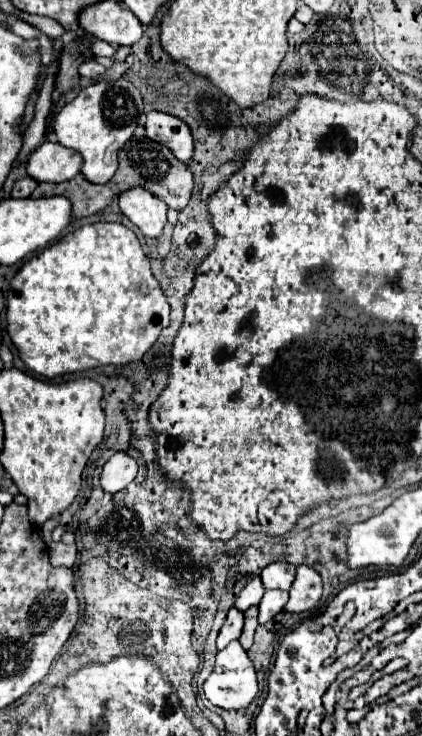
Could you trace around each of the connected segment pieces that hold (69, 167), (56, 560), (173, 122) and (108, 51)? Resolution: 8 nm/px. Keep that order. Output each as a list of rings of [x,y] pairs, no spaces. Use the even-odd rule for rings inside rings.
[[[44,142],[38,146],[26,164],[26,172],[36,182],[64,182],[74,178],[82,168],[80,154],[60,146],[58,142]]]
[[[52,542],[48,552],[50,552],[52,566],[74,566],[76,562],[76,544]]]
[[[164,112],[146,114],[146,136],[162,146],[166,146],[178,160],[190,162],[194,152],[194,140],[190,128],[176,116]]]
[[[92,40],[90,42],[90,52],[94,54],[94,56],[114,56],[114,52],[116,52],[116,48],[112,46],[112,44],[108,44],[108,42],[102,42],[102,40]]]

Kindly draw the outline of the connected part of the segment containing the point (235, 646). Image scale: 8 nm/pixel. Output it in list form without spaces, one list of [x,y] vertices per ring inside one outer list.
[[[238,640],[228,644],[224,650],[216,654],[216,666],[214,672],[208,676],[204,682],[204,694],[212,702],[212,706],[222,708],[222,710],[242,710],[248,708],[250,702],[258,694],[258,682],[256,682],[256,672],[254,666],[246,654],[246,650],[240,646]]]

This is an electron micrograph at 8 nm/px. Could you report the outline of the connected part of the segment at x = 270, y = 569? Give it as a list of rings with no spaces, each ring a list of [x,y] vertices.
[[[272,562],[260,572],[260,580],[264,588],[278,588],[278,590],[290,590],[296,576],[296,566],[288,562]]]

